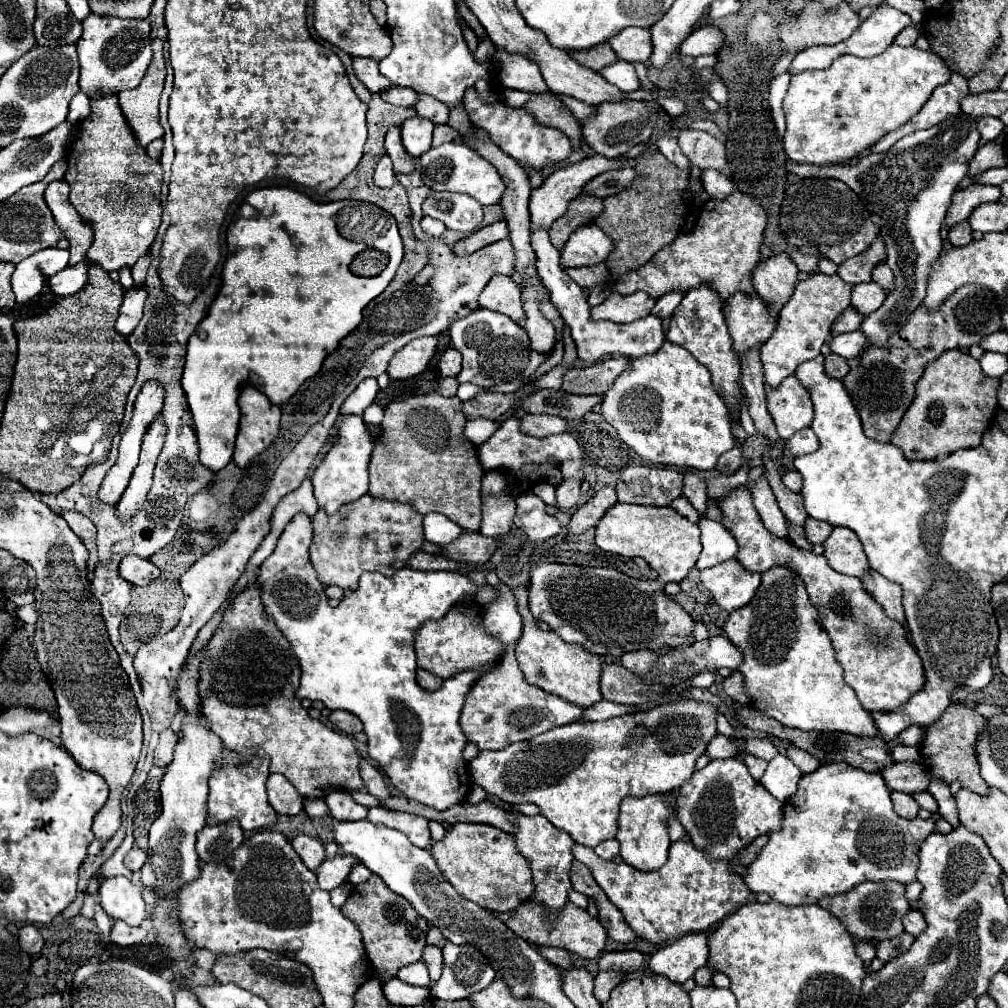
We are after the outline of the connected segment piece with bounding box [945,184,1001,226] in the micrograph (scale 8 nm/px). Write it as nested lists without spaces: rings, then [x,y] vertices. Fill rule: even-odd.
[[[967,186],[961,188],[953,194],[951,198],[951,208],[945,218],[949,226],[955,226],[957,222],[965,222],[967,216],[985,202],[997,202],[1001,197],[999,186]]]

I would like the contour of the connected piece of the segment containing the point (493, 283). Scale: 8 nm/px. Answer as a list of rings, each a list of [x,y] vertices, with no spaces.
[[[493,276],[481,290],[481,306],[507,314],[517,324],[523,324],[525,312],[521,306],[521,292],[517,282],[511,276]]]

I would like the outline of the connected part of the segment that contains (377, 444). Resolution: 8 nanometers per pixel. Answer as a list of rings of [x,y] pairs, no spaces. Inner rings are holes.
[[[429,392],[423,396],[409,396],[391,402],[385,408],[381,434],[373,440],[373,458],[369,460],[369,494],[373,498],[411,502],[421,514],[439,512],[457,522],[467,532],[479,531],[482,520],[479,488],[485,470],[477,458],[475,444],[471,444],[463,434],[465,422],[467,418],[461,412],[461,400],[457,396],[445,398],[437,392]]]

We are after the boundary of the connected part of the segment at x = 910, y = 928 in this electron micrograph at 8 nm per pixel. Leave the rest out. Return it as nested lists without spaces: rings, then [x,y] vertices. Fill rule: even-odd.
[[[909,910],[909,912],[905,914],[905,918],[903,918],[903,926],[905,926],[905,932],[909,932],[909,934],[913,934],[913,936],[921,934],[921,932],[927,928],[927,922],[925,922],[925,918],[923,918],[923,912],[919,912],[919,910]]]

